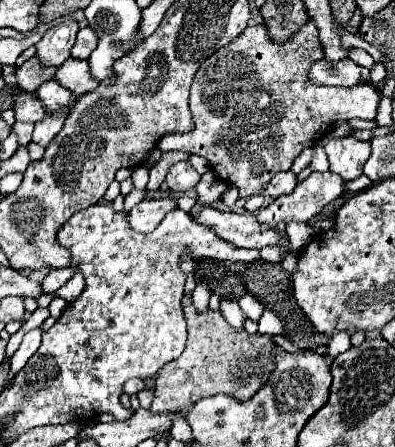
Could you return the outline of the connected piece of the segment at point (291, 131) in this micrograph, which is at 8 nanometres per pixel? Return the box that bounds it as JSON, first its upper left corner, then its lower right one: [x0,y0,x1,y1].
[159,21,379,197]

